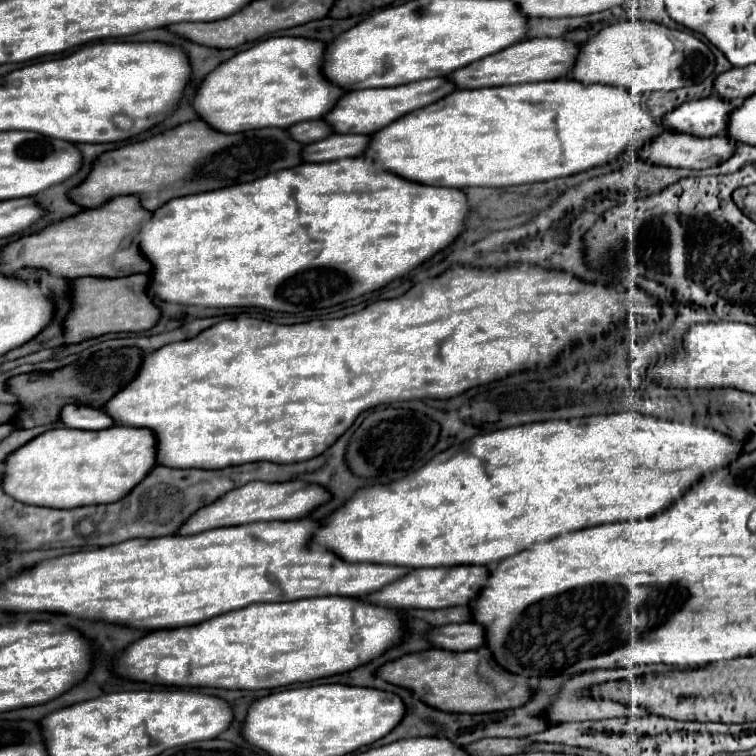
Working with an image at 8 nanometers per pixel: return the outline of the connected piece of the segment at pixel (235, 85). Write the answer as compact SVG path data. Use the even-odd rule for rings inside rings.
M268 38L264 42L258 42L256 46L238 52L234 58L226 60L220 64L214 72L206 76L202 86L196 92L194 98L194 110L198 116L214 126L220 132L246 132L246 130L256 130L256 128L290 128L292 124L306 122L306 120L318 120L324 118L330 108L334 108L334 102L340 100L342 94L334 84L326 84L322 80L322 72L318 72L318 64L322 64L322 40L312 40L312 38Z

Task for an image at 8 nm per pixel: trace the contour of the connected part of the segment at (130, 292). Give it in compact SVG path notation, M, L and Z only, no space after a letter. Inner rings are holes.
M132 274L124 278L78 278L72 280L72 310L64 320L64 344L76 344L108 332L144 332L160 320L160 308L148 294L148 274Z

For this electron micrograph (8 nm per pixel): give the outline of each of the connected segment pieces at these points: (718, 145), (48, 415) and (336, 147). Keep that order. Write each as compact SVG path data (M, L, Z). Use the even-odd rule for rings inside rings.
M672 132L672 134L662 134L662 136L654 138L652 144L638 150L638 156L642 160L652 162L652 164L702 170L702 168L710 168L714 164L720 164L720 162L728 160L734 154L734 148L738 148L738 144L734 144L734 140L726 140L726 134L712 136L712 138L700 138L700 136L684 134L684 132Z
M120 348L120 350L100 350L90 358L74 362L70 366L50 370L50 372L30 372L12 376L6 382L8 392L18 398L20 412L14 418L16 428L32 428L32 426L50 426L58 420L60 408L66 404L90 404L102 406L110 400L120 388L124 388L130 380L134 380L138 372L138 352L142 360L142 350L138 348Z
M332 134L326 140L304 146L304 162L330 162L338 158L362 156L370 146L368 134Z

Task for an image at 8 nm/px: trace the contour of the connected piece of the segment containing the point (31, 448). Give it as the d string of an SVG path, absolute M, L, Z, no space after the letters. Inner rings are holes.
M110 426L106 430L86 432L86 430L70 430L70 428L52 428L42 436L36 436L6 460L2 488L10 492L16 500L24 504L38 504L48 508L76 508L86 504L106 504L120 500L138 484L146 472L156 464L156 440L154 434L146 428L130 428L130 426Z

